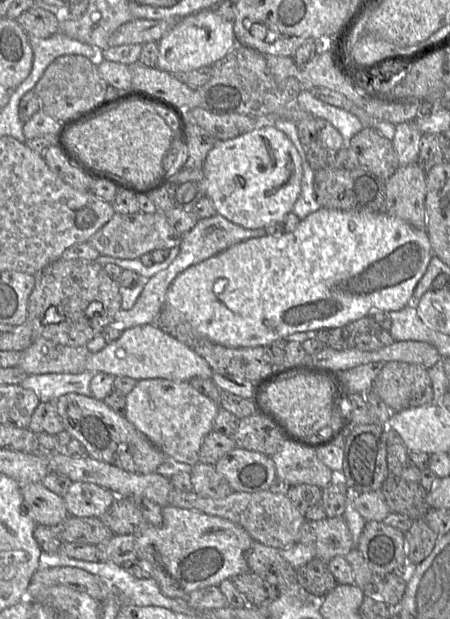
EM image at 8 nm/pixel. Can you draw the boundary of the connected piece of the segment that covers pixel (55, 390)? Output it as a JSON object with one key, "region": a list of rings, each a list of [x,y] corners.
{"region":[[[91,371],[80,374],[29,375],[20,386],[34,391],[40,402],[56,402],[61,396],[69,393],[92,397],[90,383],[94,375]]]}

